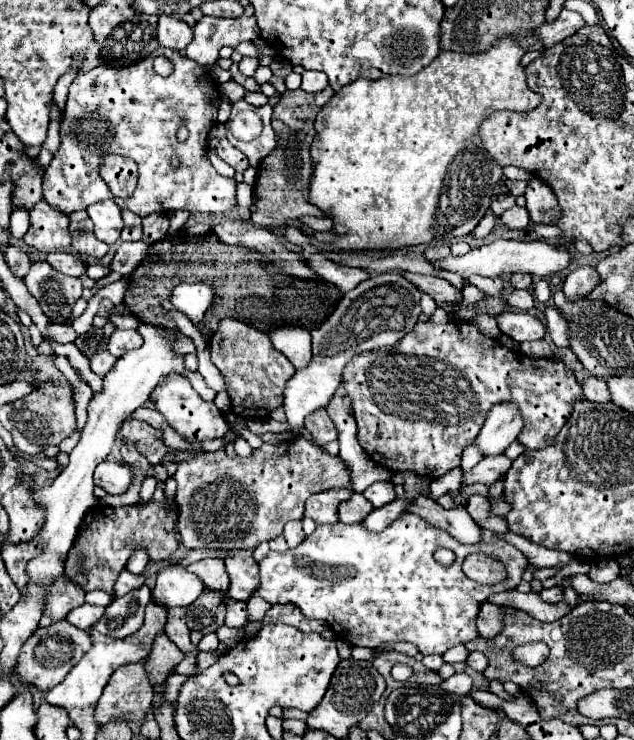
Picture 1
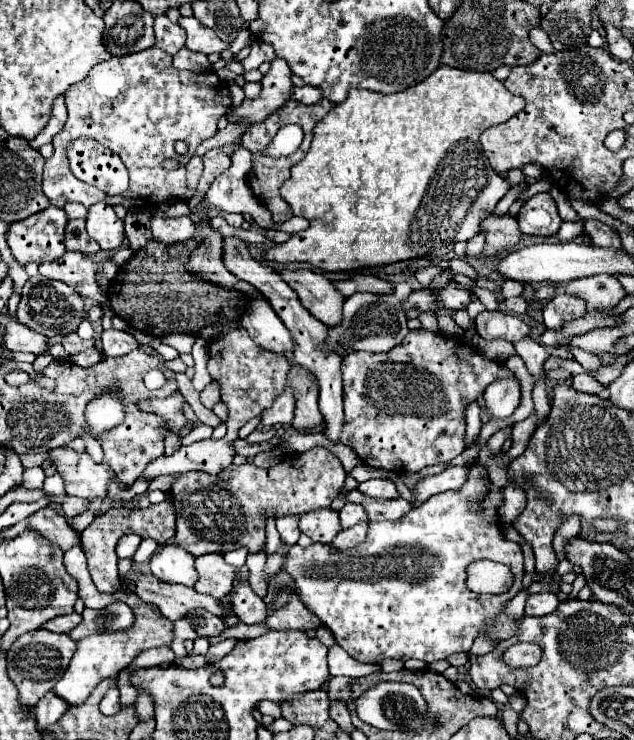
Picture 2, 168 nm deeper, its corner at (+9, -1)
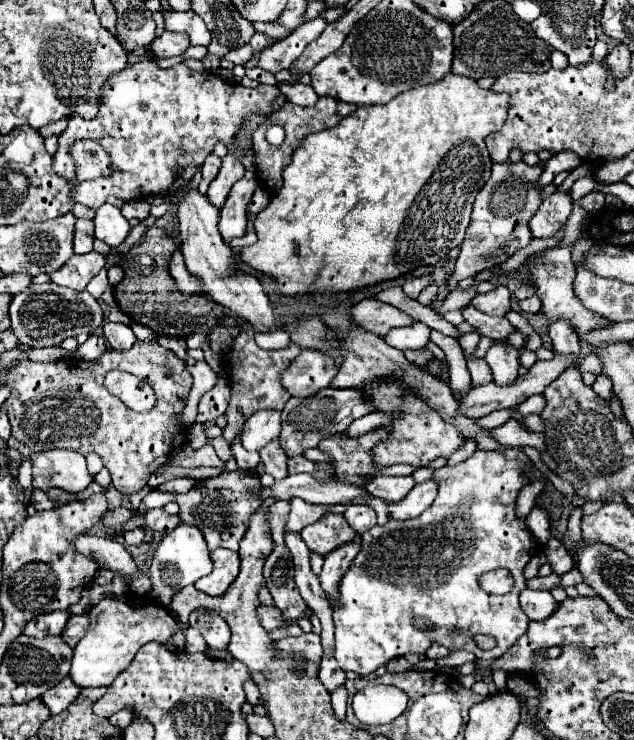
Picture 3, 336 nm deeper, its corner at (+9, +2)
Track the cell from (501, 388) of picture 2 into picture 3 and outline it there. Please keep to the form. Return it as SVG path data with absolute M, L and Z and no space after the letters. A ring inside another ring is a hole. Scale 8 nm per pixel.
M496 343L494 347L488 349L484 359L492 369L494 383L510 385L510 383L514 383L518 379L518 369L520 369L518 355L520 355L518 349L508 347L504 343Z

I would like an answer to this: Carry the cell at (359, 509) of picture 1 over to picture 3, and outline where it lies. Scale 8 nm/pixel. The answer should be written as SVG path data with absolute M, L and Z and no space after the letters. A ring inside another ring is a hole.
M348 505L344 511L344 519L358 535L366 533L370 527L376 525L376 513L368 505Z

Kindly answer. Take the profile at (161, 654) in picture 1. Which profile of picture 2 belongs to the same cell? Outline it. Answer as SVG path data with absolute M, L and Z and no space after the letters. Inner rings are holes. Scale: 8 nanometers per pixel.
M138 690L136 716L138 716L138 722L148 722L148 720L154 718L154 702L152 702L152 698L146 696L142 690Z

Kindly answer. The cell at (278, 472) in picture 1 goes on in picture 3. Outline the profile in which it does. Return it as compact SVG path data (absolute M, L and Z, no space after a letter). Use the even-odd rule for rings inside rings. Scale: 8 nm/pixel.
M246 469L222 471L218 477L200 481L184 495L172 495L172 501L180 505L180 521L200 527L210 551L218 547L238 551L238 543L244 537L246 527L250 525L252 513L262 505L260 475Z

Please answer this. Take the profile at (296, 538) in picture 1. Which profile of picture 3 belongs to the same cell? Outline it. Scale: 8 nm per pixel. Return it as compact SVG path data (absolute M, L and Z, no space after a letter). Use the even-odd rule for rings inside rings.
M292 499L290 505L292 505L292 509L286 519L288 533L300 533L306 525L318 521L322 515L328 513L328 505L310 505L302 499Z

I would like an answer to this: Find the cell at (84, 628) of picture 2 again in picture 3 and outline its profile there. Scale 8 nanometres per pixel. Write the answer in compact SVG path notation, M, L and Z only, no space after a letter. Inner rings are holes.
M72 615L70 617L70 623L66 625L66 629L62 631L62 639L74 647L84 635L86 635L86 629L88 629L88 617L86 615Z

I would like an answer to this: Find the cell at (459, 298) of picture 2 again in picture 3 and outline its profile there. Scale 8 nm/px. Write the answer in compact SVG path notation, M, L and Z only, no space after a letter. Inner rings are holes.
M496 285L490 293L474 295L470 305L488 315L506 315L510 311L510 291L506 285Z

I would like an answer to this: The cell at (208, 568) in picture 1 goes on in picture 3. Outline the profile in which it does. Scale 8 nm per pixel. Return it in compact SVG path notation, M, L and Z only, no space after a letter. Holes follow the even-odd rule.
M218 549L210 557L214 569L210 575L196 581L196 589L204 591L206 595L222 595L230 587L230 583L234 583L234 579L238 577L240 559L238 553L230 549Z

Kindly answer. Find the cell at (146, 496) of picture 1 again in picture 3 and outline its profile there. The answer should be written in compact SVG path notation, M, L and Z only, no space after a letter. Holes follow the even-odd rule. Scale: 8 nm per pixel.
M254 329L242 331L234 339L232 349L224 355L226 363L228 363L230 387L232 387L232 399L230 399L230 405L226 409L228 425L226 425L224 435L222 435L228 445L232 445L234 437L242 431L246 419L252 413L256 413L260 409L278 409L278 411L282 411L282 407L290 399L290 395L282 387L282 371L286 371L286 367L296 359L298 353L300 353L300 349L298 349L296 343L290 343L286 349L280 349L280 351L264 351L264 349L260 349L254 343Z

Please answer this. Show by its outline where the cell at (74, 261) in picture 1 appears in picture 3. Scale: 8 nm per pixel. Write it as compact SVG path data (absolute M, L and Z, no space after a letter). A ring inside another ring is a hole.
M90 251L86 255L72 255L66 265L54 273L50 273L50 279L56 285L70 287L74 291L84 291L88 281L106 265L106 257Z

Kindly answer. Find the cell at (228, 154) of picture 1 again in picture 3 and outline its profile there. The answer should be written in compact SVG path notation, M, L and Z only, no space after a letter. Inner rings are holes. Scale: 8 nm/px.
M212 153L210 157L206 157L206 161L202 163L200 171L202 171L202 183L198 185L198 191L200 191L202 195L206 195L210 181L212 181L212 179L218 175L218 171L220 171L220 157L218 157L216 153Z

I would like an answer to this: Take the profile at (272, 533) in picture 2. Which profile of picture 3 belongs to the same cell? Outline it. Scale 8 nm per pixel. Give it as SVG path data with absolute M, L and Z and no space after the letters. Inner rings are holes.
M278 439L276 441L270 441L262 451L260 451L260 457L262 457L262 463L266 465L266 473L272 475L276 481L288 477L288 471L286 471L286 455L280 451L280 445L278 445Z

